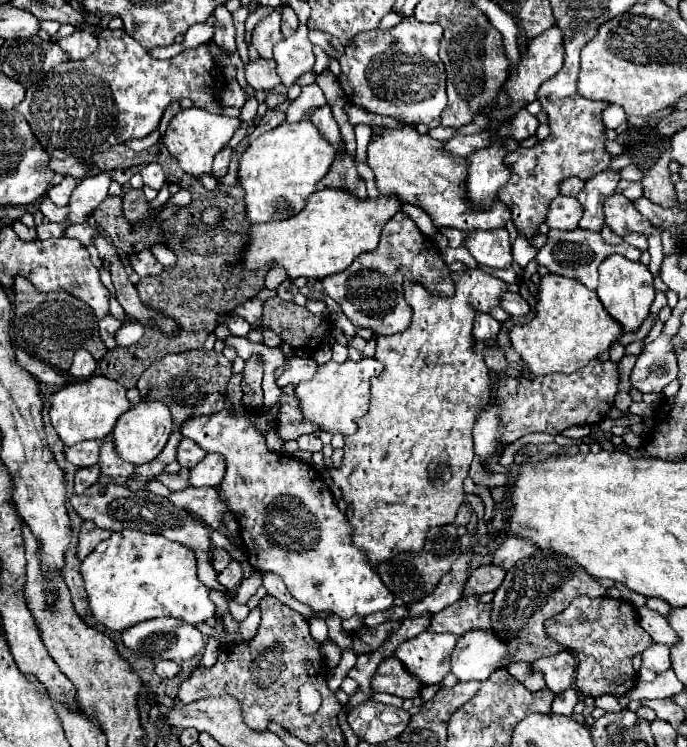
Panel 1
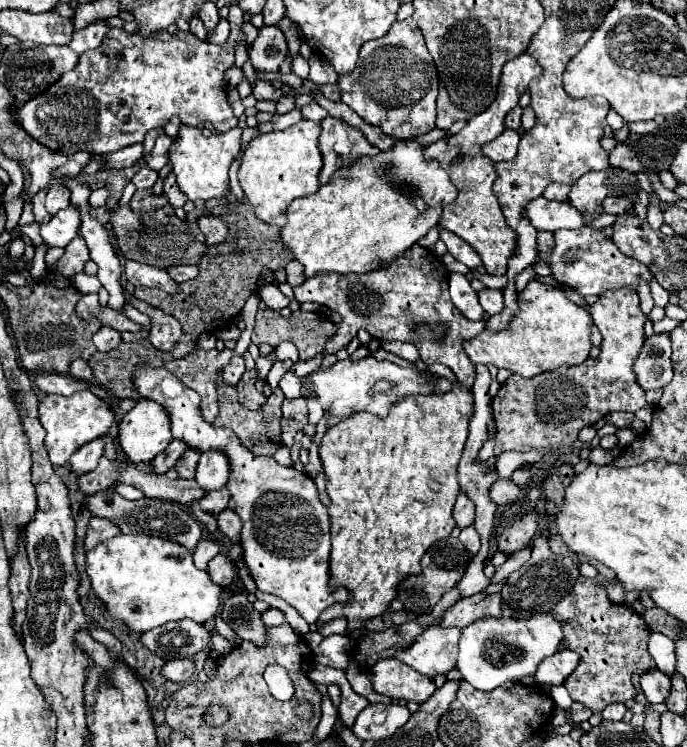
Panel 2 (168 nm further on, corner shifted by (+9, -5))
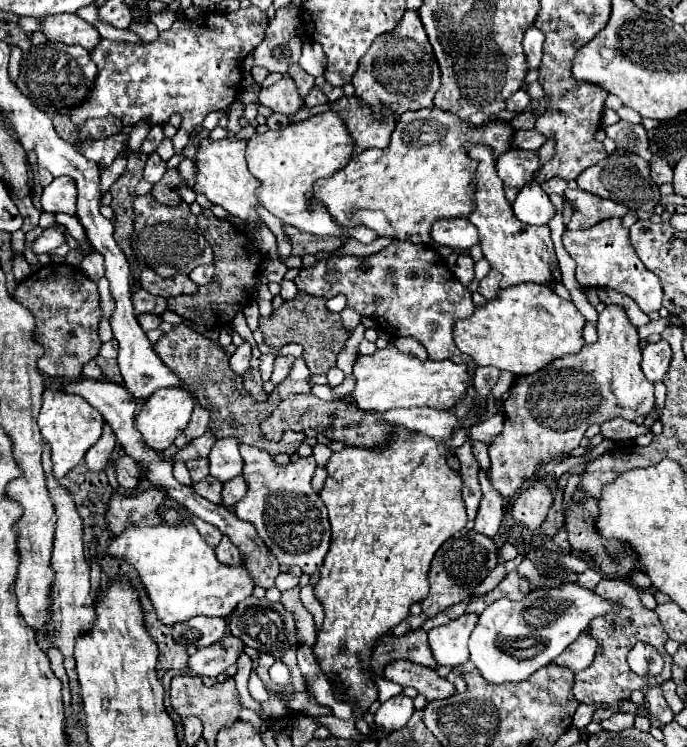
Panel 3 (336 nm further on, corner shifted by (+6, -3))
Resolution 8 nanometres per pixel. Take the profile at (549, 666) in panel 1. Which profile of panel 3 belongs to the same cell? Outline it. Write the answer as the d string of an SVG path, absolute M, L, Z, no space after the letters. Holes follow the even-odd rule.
M581 633L579 639L575 639L575 643L571 643L571 647L567 647L567 651L559 655L559 659L555 659L555 665L567 667L577 673L591 665L595 651L597 651L597 641L589 633Z

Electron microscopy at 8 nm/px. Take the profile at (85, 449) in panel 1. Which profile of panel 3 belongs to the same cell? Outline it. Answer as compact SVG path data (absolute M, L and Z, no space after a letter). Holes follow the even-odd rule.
M105 425L105 431L103 431L101 439L85 455L85 463L87 463L89 471L93 471L93 473L103 471L107 467L109 459L111 459L113 447L115 447L115 433L111 431L109 425Z

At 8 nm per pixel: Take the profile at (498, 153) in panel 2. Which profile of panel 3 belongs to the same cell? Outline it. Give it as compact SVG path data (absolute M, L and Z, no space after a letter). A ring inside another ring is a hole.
M535 129L531 131L515 131L513 135L513 147L517 149L539 149L543 145L543 135Z

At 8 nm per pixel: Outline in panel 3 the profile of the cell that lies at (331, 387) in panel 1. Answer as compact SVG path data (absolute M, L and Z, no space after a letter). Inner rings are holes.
M393 345L387 349L377 349L373 355L359 355L353 363L355 389L353 403L361 411L387 411L397 407L437 407L451 409L471 385L467 375L467 365L457 365L453 361L425 361L421 363L415 355L399 353Z

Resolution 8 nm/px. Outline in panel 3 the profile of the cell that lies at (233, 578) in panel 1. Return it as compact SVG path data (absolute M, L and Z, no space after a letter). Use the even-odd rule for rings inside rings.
M227 537L221 539L221 543L219 543L219 547L215 549L215 553L217 553L217 559L219 559L223 565L231 565L231 567L243 565L243 557L239 555L239 549L237 549Z

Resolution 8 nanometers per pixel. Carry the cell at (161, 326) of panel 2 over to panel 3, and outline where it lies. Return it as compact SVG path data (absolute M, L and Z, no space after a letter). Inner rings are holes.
M183 323L175 325L169 333L163 333L163 337L155 343L155 351L163 359L163 363L167 363L175 371L175 375L185 383L185 387L195 395L196 402L211 411L209 429L215 437L237 437L247 445L269 451L273 457L279 453L291 455L303 443L305 435L297 431L285 431L279 443L267 443L267 439L263 439L261 435L261 423L263 419L267 419L267 415L271 415L271 411L281 403L283 397L291 393L309 393L309 381L285 379L273 389L271 397L265 403L257 403L255 399L251 399L251 395L243 391L241 377L235 375L229 367L229 357L223 353L223 349L215 341L203 337L201 333L189 329Z

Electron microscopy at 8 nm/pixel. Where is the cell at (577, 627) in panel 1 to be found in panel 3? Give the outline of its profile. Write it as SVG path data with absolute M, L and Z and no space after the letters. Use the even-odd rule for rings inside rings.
M601 579L593 591L595 591L595 595L599 595L603 599L611 599L611 601L619 603L619 611L611 611L611 615L601 615L591 621L587 631L593 639L597 639L599 647L597 647L593 663L587 669L583 669L581 673L577 673L575 681L573 681L573 695L577 701L593 703L593 705L609 705L609 707L595 709L593 721L599 723L599 721L611 717L613 713L617 713L617 703L621 699L629 699L635 689L649 689L651 683L669 681L671 679L671 657L663 649L663 645L667 641L667 633L663 631L663 627L657 619L657 613L649 611L641 605L637 587L633 587L631 583L621 581L621 579ZM637 641L645 641L661 653L661 657L665 661L665 669L661 671L661 675L651 679L651 677L639 677L631 671L631 667L627 665L627 653L631 651L631 647Z

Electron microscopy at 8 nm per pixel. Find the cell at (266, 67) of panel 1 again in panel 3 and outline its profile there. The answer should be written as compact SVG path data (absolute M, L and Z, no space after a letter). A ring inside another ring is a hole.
M281 79L279 83L259 91L259 103L273 111L291 115L303 105L303 99L299 97L299 91L293 79Z

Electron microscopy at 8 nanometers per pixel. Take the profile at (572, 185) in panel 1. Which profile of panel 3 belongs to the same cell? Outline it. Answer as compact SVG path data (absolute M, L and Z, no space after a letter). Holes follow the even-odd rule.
M553 177L553 179L545 181L541 187L543 187L543 191L545 191L547 195L553 195L553 193L557 193L557 195L565 195L565 189L567 189L567 181Z

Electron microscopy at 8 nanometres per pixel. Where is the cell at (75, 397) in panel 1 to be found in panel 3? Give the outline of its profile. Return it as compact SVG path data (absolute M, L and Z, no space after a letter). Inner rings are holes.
M45 389L43 391L43 405L37 417L39 429L43 439L51 445L51 459L53 459L53 473L61 479L69 469L73 469L87 453L87 449L99 439L103 431L103 417L95 407L91 407L79 395L67 395L59 389Z

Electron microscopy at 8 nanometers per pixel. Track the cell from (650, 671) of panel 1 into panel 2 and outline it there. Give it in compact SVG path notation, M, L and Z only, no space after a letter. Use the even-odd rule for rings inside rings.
M654 669L640 677L640 687L648 699L648 703L664 703L670 695L670 677L662 671Z

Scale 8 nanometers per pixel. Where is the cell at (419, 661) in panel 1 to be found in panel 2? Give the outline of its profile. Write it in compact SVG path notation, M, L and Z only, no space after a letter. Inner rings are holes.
M432 625L416 637L414 645L396 655L402 663L420 671L426 677L448 673L456 665L460 629Z

